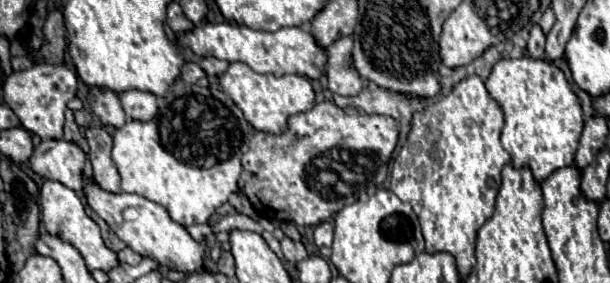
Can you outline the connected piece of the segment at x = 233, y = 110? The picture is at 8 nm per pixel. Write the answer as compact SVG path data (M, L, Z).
M174 85L174 87L170 87L162 97L158 97L158 115L156 115L156 119L144 121L144 123L142 123L142 121L136 121L136 119L128 119L128 121L124 123L124 127L114 129L114 133L112 133L112 143L114 143L114 145L112 145L112 161L116 163L118 173L120 173L120 177L122 177L120 189L126 191L126 193L138 193L138 195L142 195L142 197L146 197L146 199L150 199L150 201L154 201L154 203L160 203L160 205L170 213L170 217L172 217L176 223L180 223L180 225L208 223L210 217L212 217L212 213L214 213L214 209L220 207L222 203L226 203L228 197L238 189L236 183L238 183L238 177L240 177L240 171L242 171L242 167L240 167L240 157L242 157L242 153L248 149L246 137L244 137L244 127L248 127L248 125L250 125L250 123L244 119L242 111L234 105L234 101L232 101L224 91L214 89L214 87L200 87L200 85Z

